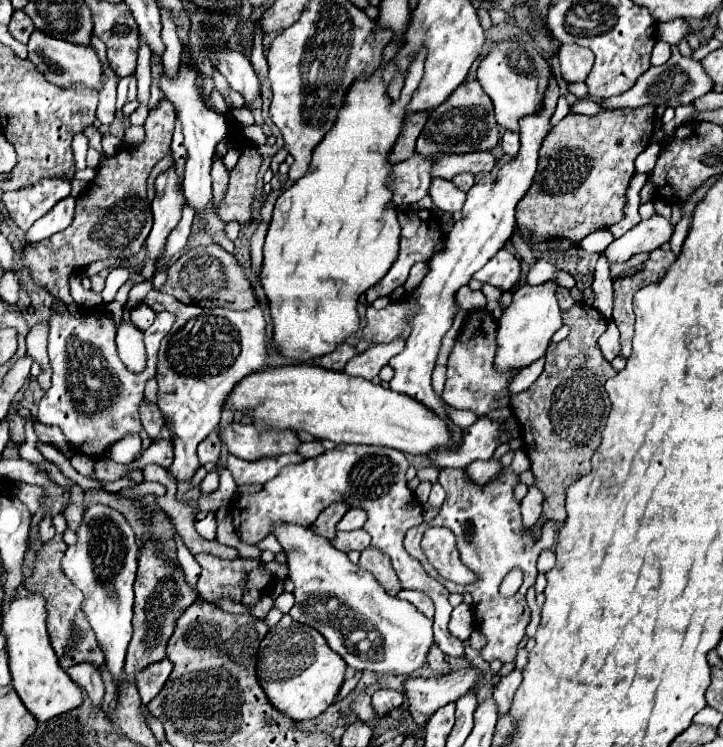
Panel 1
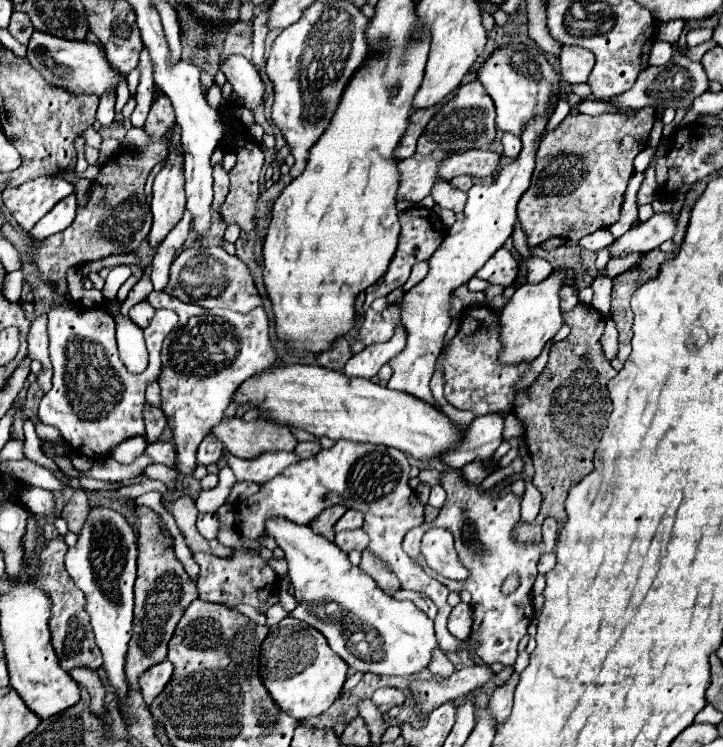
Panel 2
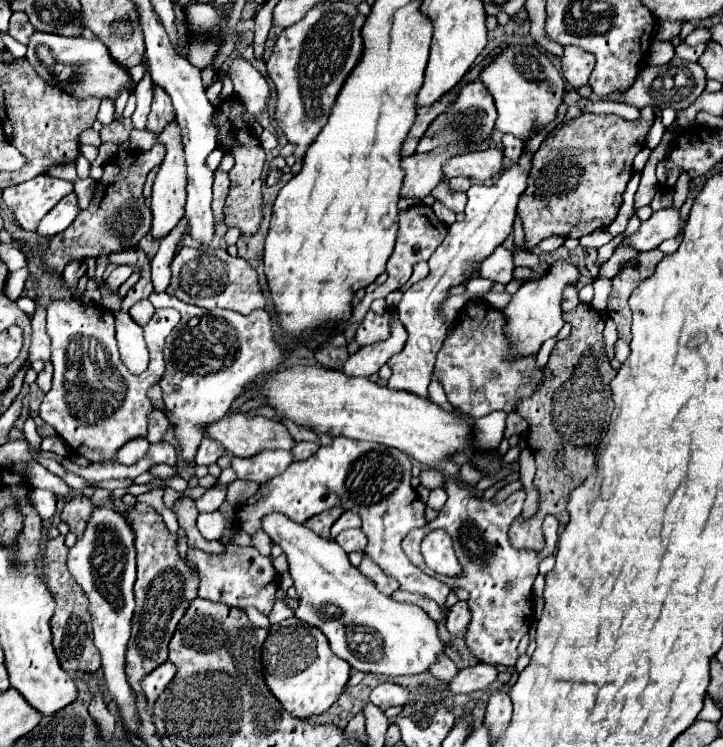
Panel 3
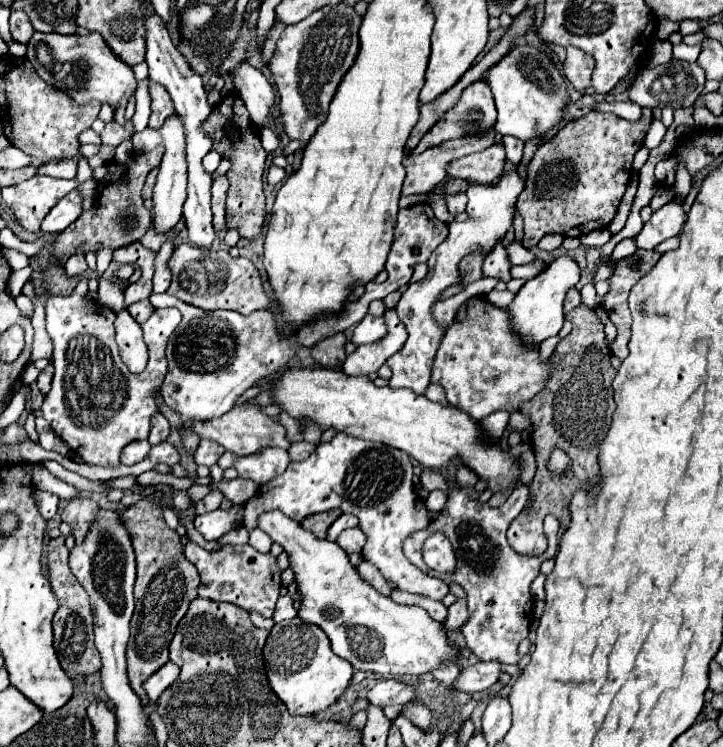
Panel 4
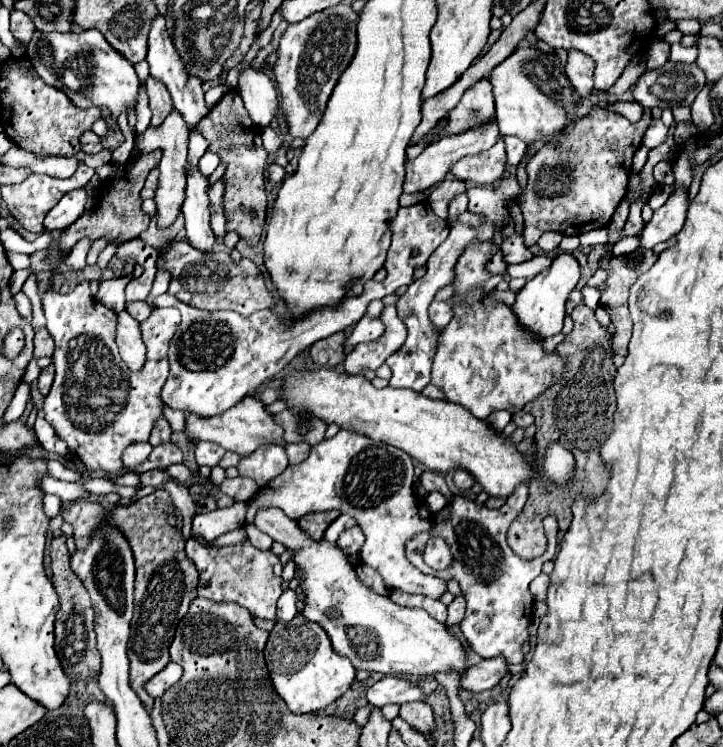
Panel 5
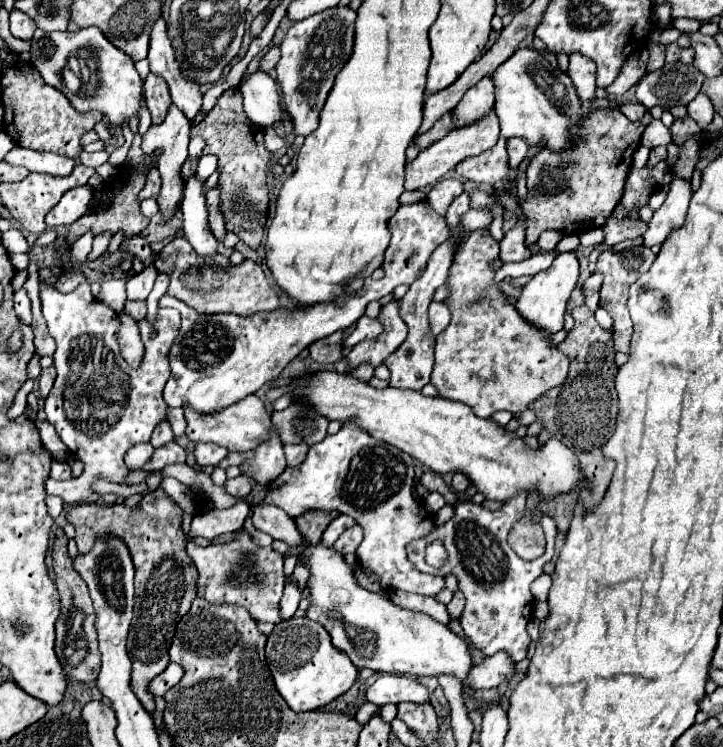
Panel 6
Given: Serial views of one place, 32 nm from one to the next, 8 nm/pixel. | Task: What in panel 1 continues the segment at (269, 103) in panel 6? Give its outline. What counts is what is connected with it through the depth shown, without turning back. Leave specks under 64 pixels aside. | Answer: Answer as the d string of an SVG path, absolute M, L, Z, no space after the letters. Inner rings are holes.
M220 50L216 54L216 66L226 76L230 88L244 96L248 108L256 102L256 98L260 98L260 94L262 94L260 80L256 76L256 70L252 68L250 60L244 54Z

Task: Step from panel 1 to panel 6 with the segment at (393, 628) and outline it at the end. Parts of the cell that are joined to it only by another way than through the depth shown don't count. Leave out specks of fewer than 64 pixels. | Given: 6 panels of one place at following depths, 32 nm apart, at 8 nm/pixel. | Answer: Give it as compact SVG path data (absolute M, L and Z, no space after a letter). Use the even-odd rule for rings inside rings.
M256 504L252 508L252 524L258 530L270 534L272 538L280 538L288 542L288 546L300 544L302 540L294 520L282 508L276 508L272 504ZM314 544L314 546L308 546L304 552L308 556L306 564L310 566L308 584L310 584L310 600L312 600L306 616L314 622L320 622L328 630L328 634L332 636L332 644L338 650L346 652L358 668L372 668L376 672L408 674L408 676L442 676L442 674L448 674L448 676L454 676L462 684L462 688L468 696L474 694L474 690L468 688L468 684L466 684L468 672L474 666L472 664L472 652L470 652L470 646L460 636L456 636L448 626L432 620L426 614L404 610L404 608L392 604L392 600L360 588L354 580L352 568L346 566L344 558L338 552L334 552L332 548L324 548L322 544Z

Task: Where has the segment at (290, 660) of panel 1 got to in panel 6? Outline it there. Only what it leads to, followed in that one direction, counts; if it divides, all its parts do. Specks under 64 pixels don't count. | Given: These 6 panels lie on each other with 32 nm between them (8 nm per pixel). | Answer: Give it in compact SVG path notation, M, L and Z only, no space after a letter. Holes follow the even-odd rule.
M306 616L290 618L274 626L266 642L266 660L278 692L294 712L318 710L342 696L358 680L358 668L348 660L348 654L334 648L328 632Z

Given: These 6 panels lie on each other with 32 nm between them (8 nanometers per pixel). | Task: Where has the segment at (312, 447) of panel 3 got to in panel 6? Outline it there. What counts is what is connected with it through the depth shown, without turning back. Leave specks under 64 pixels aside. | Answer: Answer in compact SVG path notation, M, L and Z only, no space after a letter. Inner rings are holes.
M286 444L284 446L284 452L286 452L286 462L288 466L298 466L304 458L306 458L306 452L308 452L308 446L306 444L298 444L298 446L290 446Z

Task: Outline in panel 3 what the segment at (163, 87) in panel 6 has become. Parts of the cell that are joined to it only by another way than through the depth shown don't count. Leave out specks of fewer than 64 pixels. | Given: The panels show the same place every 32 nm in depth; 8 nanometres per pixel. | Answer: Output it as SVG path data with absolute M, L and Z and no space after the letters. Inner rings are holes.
M154 84L154 102L152 102L152 112L148 116L146 128L152 132L160 132L172 118L174 118L172 100L168 100L168 94Z

